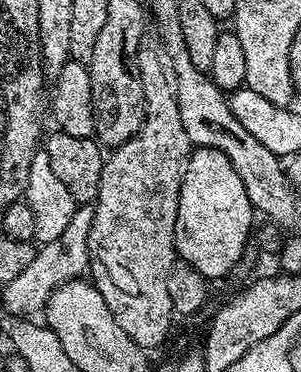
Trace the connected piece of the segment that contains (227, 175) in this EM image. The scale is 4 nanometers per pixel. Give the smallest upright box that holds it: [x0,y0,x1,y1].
[174,146,254,280]

